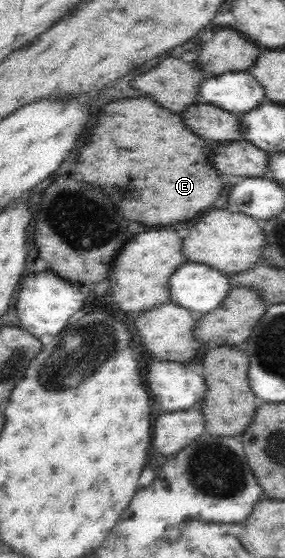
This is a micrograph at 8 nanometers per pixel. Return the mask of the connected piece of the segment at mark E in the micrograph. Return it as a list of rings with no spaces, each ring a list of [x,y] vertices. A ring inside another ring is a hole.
[[[144,95],[141,99],[107,103],[103,111],[99,111],[95,127],[91,127],[83,147],[79,149],[77,171],[87,183],[101,187],[123,217],[143,225],[169,225],[197,217],[201,211],[209,209],[223,187],[217,171],[209,163],[205,141],[185,129],[179,115],[165,111]]]

